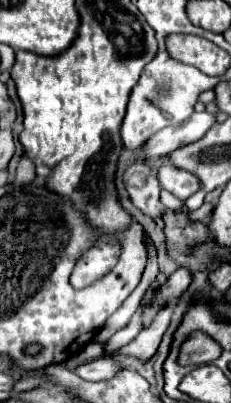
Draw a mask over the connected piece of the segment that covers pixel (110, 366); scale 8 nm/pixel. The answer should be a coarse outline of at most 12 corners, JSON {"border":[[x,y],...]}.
{"border":[[112,358],[84,364],[76,374],[84,380],[110,380],[122,366]]}

